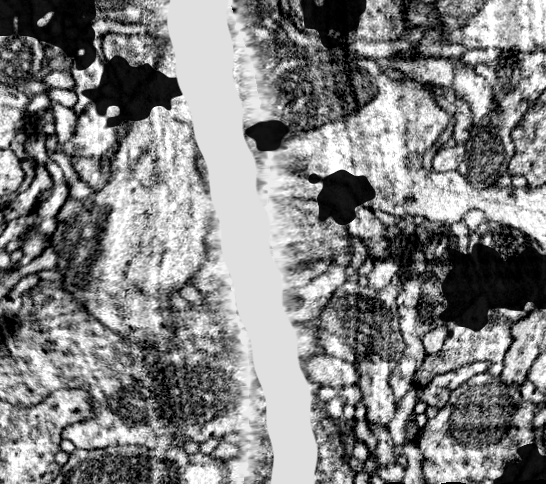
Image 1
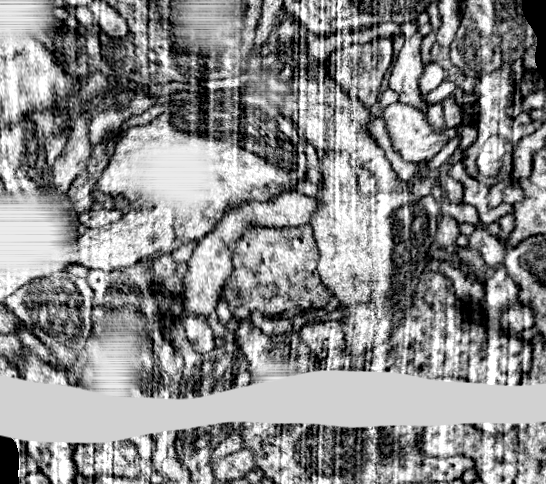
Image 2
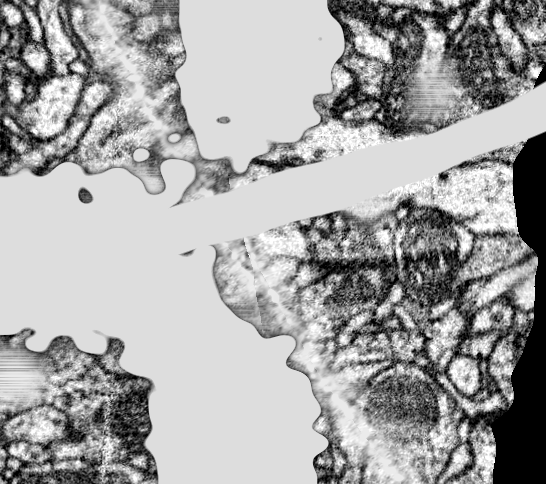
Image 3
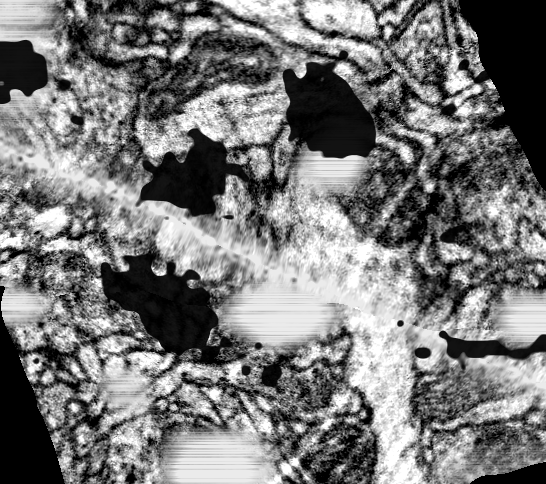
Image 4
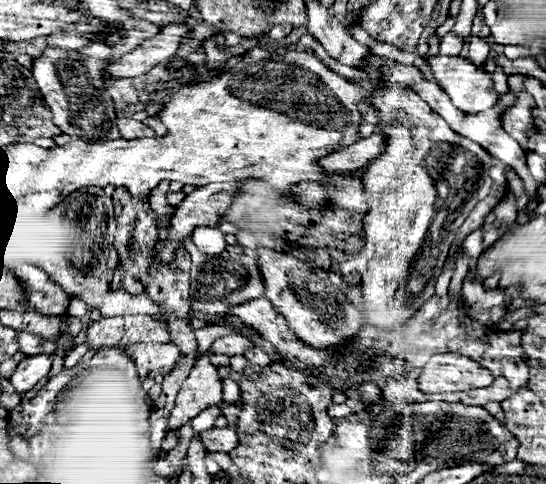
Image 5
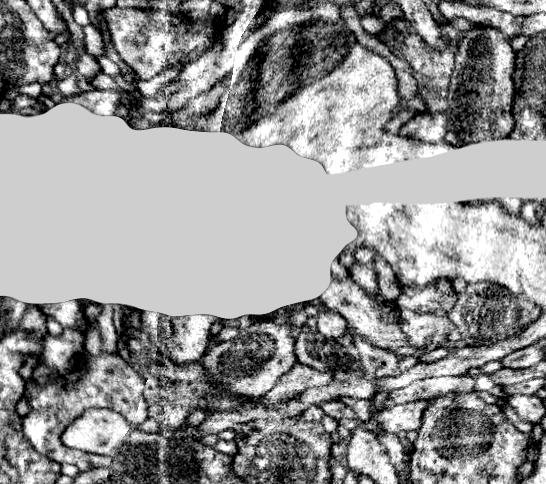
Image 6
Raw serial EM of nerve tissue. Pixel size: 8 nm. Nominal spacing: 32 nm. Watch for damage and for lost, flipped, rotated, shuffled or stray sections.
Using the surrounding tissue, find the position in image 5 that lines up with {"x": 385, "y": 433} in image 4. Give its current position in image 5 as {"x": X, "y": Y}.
{"x": 88, "y": 173}

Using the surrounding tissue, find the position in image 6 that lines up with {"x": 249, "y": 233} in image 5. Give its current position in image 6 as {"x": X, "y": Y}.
{"x": 296, "y": 311}

